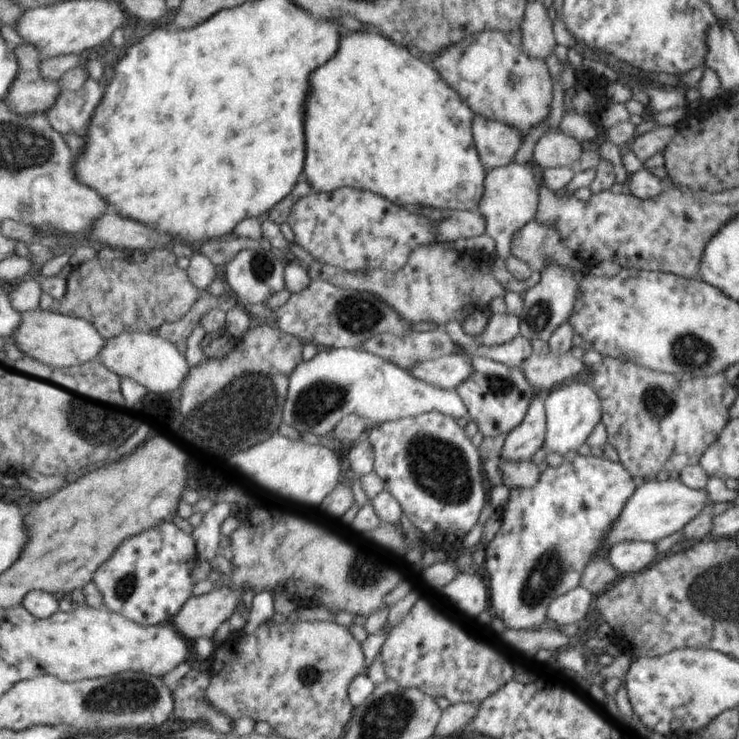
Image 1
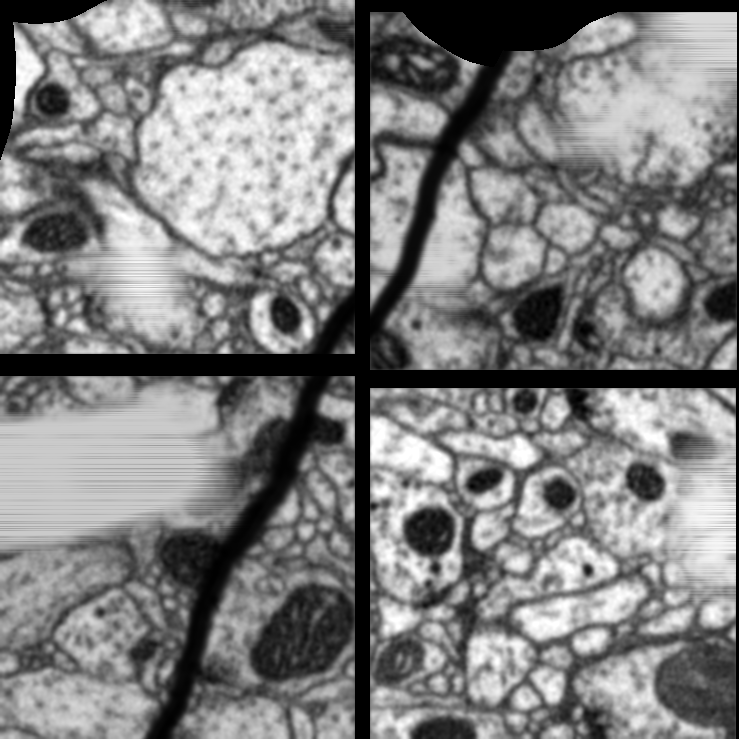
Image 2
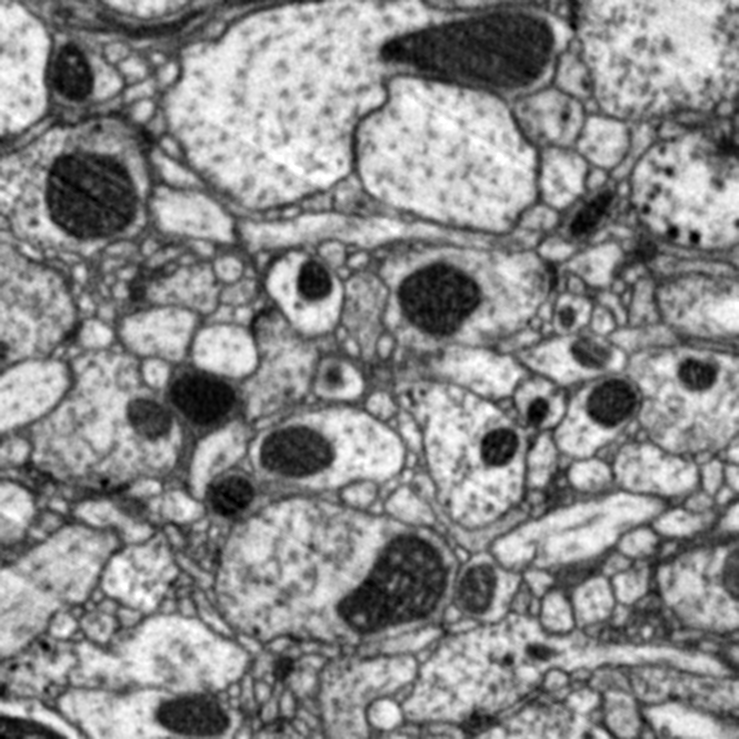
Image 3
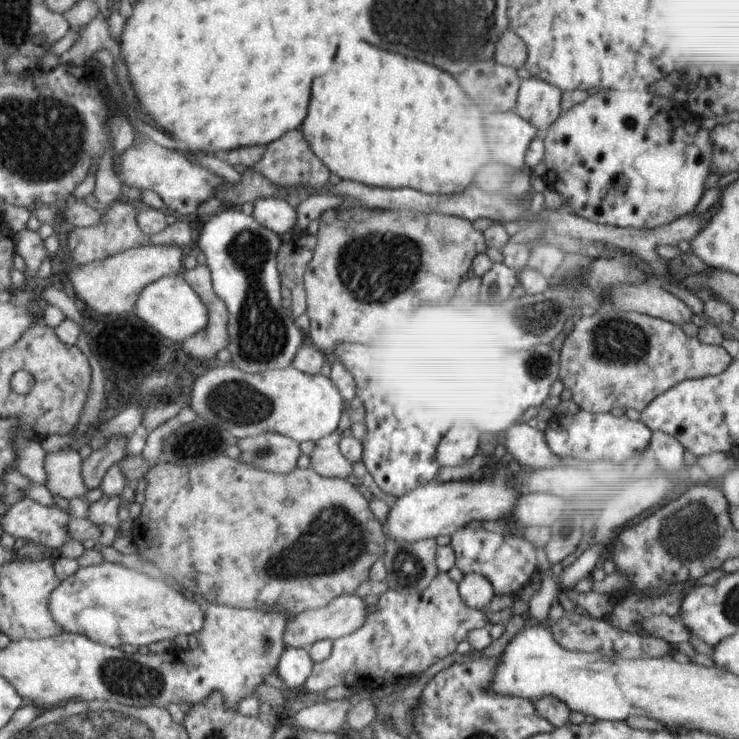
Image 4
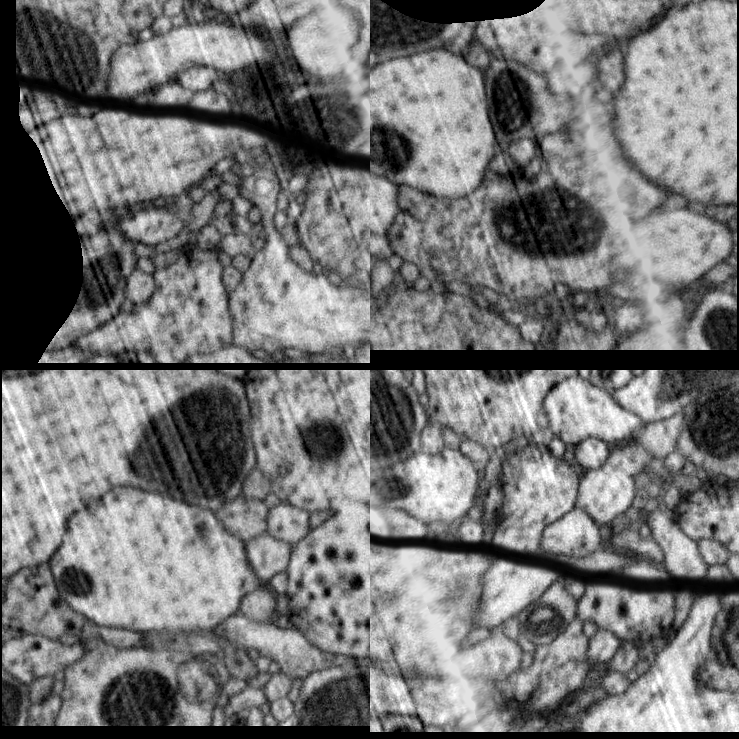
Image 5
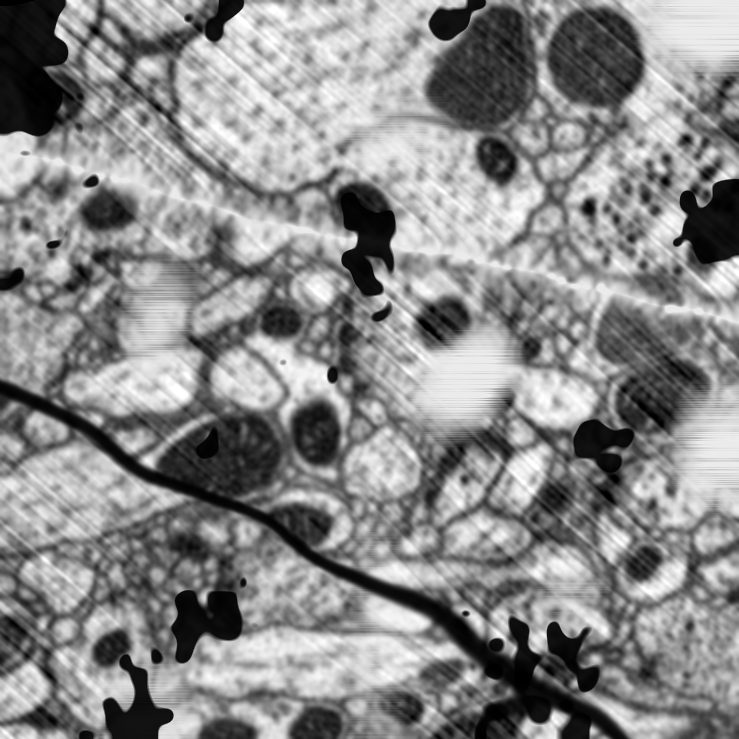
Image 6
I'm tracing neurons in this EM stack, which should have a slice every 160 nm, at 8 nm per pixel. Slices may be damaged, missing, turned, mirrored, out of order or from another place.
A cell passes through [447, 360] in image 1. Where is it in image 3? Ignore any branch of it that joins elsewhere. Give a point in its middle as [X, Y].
[570, 361]

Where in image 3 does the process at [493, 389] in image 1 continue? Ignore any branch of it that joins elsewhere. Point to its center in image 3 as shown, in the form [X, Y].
[541, 403]

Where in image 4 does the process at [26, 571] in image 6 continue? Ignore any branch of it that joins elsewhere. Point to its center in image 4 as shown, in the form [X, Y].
[47, 526]

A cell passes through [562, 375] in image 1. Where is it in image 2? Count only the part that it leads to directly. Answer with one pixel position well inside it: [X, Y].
[557, 446]

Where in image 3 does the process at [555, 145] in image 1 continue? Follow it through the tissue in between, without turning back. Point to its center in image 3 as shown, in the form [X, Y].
[604, 141]

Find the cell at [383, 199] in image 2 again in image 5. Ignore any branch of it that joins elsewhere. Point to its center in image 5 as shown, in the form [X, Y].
[165, 566]

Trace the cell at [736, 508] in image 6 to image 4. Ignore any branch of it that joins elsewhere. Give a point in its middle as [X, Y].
[669, 454]

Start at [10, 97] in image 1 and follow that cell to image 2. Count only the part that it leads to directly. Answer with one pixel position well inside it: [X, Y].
[62, 98]

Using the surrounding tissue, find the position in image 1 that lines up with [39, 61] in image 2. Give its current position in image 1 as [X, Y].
[21, 49]

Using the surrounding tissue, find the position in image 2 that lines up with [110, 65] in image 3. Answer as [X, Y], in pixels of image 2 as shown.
[108, 83]

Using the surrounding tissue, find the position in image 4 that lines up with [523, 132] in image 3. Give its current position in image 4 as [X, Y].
[451, 95]

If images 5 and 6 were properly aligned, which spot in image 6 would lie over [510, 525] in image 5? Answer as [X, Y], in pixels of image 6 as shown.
[431, 510]

